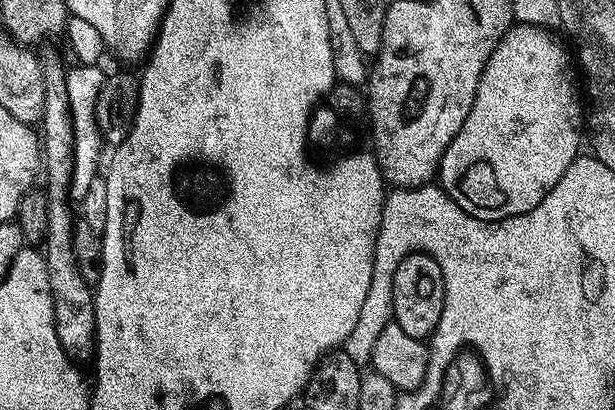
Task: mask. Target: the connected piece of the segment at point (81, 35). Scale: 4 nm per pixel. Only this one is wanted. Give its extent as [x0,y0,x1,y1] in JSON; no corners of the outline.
[66,16,105,203]

